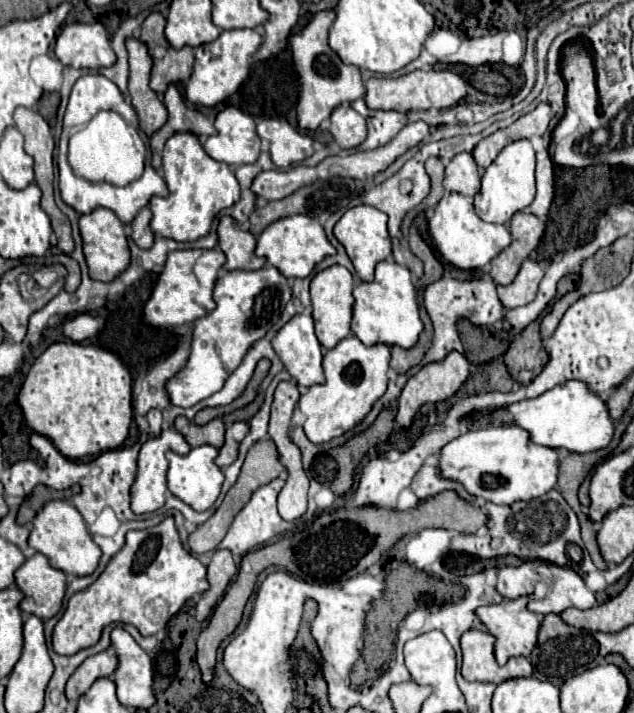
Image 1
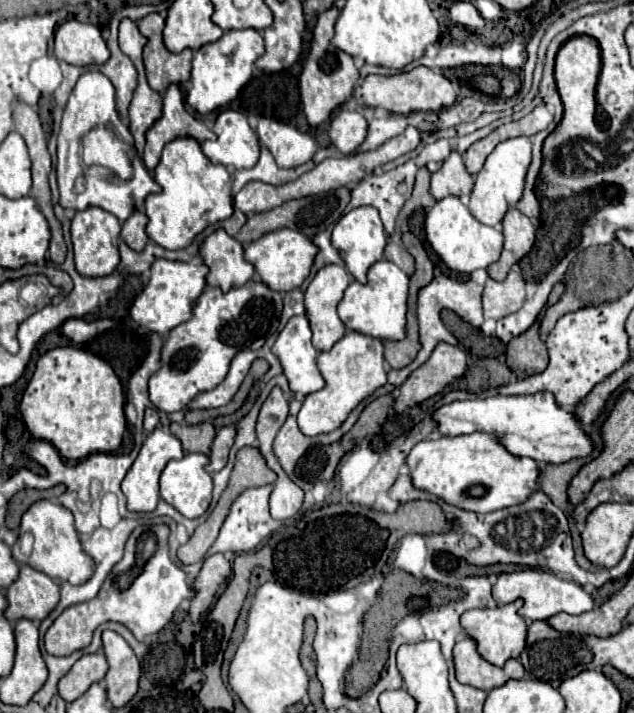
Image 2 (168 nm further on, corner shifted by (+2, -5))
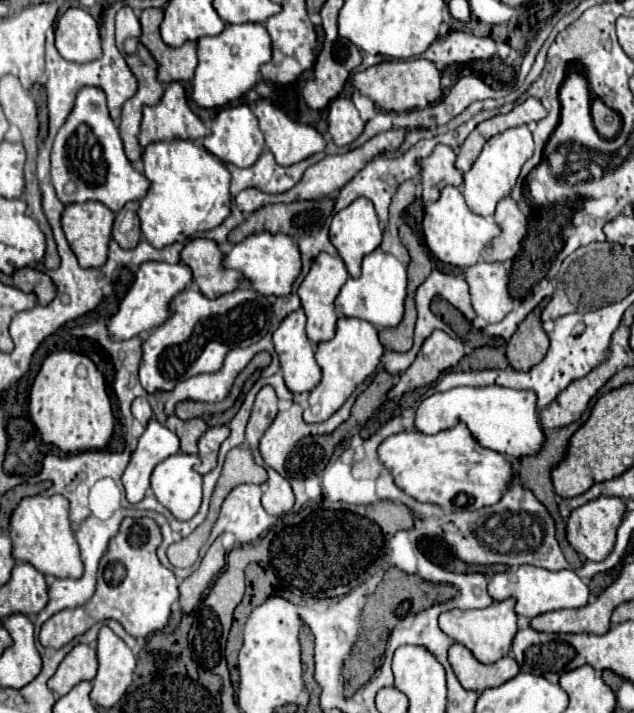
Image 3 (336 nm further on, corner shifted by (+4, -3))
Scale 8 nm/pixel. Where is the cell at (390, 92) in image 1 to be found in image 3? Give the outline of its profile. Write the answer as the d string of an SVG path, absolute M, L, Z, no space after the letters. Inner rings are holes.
M411 59L411 61L385 61L365 71L355 73L353 87L369 97L377 107L385 111L409 111L409 109L423 109L435 103L441 95L441 73L437 67L427 59Z

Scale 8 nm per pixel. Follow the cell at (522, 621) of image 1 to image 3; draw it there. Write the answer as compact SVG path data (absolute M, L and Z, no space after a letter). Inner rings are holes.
M511 597L505 601L497 601L485 609L471 609L471 611L451 609L439 617L439 627L451 639L465 645L481 663L495 663L511 651L511 643L517 633L517 613L513 611L513 607L515 599Z

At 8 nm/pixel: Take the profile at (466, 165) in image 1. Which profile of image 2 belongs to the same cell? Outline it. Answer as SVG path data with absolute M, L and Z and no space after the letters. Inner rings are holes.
M453 151L441 165L441 169L437 169L431 175L431 195L439 201L445 199L449 195L455 197L465 197L469 195L473 189L473 175L467 173L463 159L457 151Z

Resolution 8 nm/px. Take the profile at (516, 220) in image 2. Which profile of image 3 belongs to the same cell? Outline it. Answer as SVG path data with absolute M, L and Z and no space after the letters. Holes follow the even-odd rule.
M505 197L497 203L495 221L501 227L501 235L489 243L489 247L483 251L483 259L487 263L511 261L519 253L521 241L527 235L527 219L515 201Z

